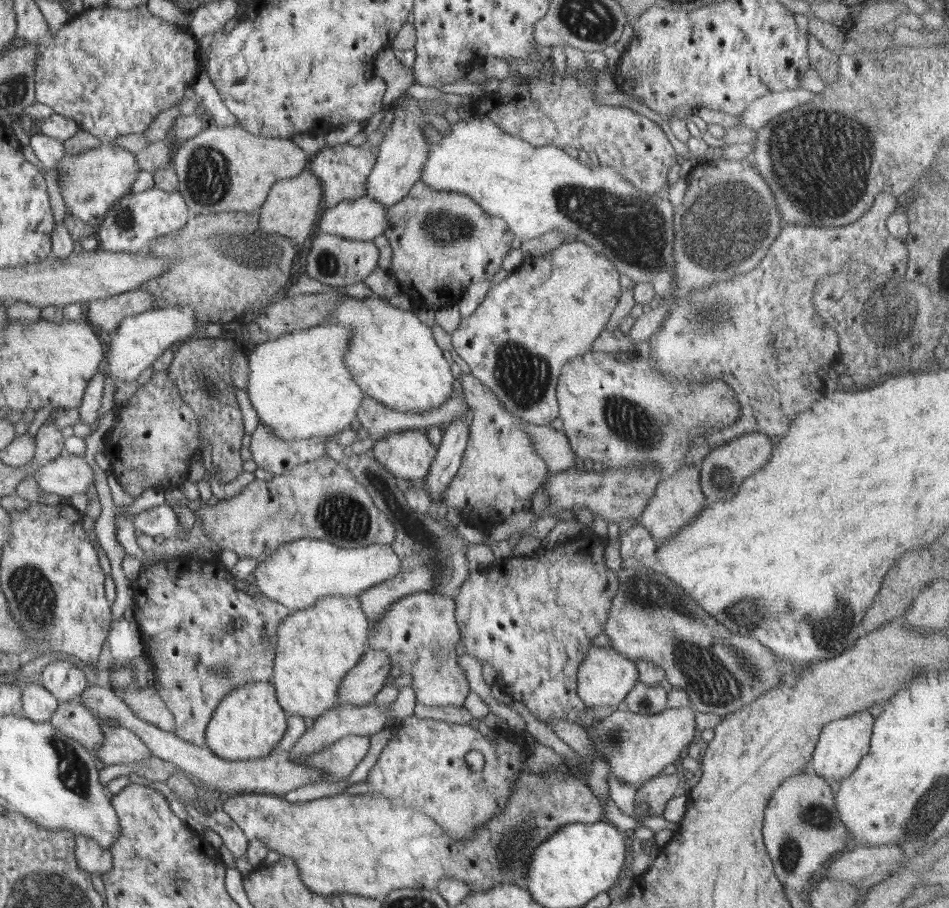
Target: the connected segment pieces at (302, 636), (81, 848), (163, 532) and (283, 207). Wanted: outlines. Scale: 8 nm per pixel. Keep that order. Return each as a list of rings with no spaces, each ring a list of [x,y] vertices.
[[[358,594],[351,596],[323,596],[314,606],[291,611],[277,625],[274,637],[274,666],[271,682],[275,686],[275,697],[280,706],[293,715],[316,719],[338,706],[339,686],[348,670],[352,670],[363,654],[368,650],[369,620],[362,612]]]
[[[76,834],[76,858],[77,862],[91,875],[102,876],[113,867],[112,856],[106,849],[96,844],[96,841]]]
[[[158,505],[134,514],[131,522],[137,533],[148,536],[165,536],[179,541],[188,540],[189,535],[179,523],[171,506]]]
[[[310,170],[302,171],[294,178],[279,180],[272,185],[265,203],[258,210],[259,228],[266,233],[282,234],[296,244],[302,244],[312,236],[313,229],[318,224],[318,216],[323,189],[319,178]]]

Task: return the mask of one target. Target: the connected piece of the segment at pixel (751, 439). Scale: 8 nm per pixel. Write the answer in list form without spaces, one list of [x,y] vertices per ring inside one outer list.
[[[758,432],[744,434],[728,441],[722,446],[716,446],[713,451],[706,454],[699,463],[701,469],[701,489],[708,498],[712,500],[730,500],[736,496],[738,486],[749,476],[756,474],[765,468],[770,460],[773,442],[764,434]]]

